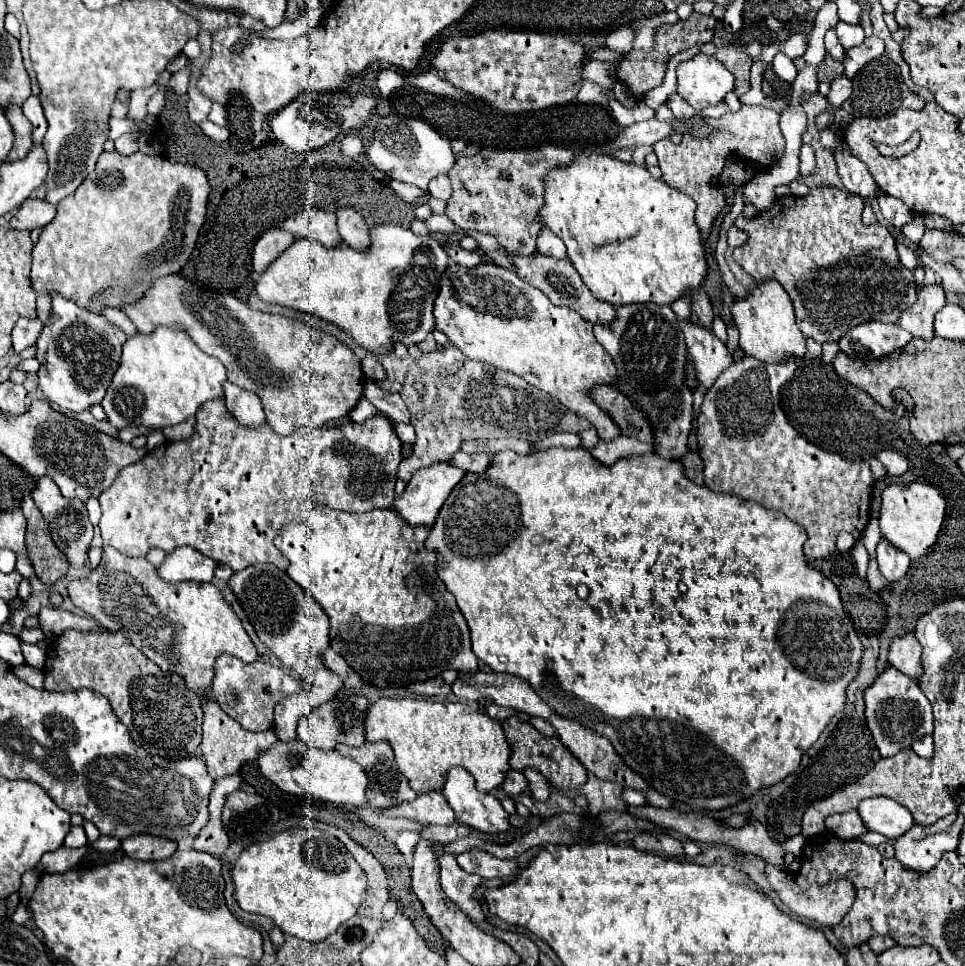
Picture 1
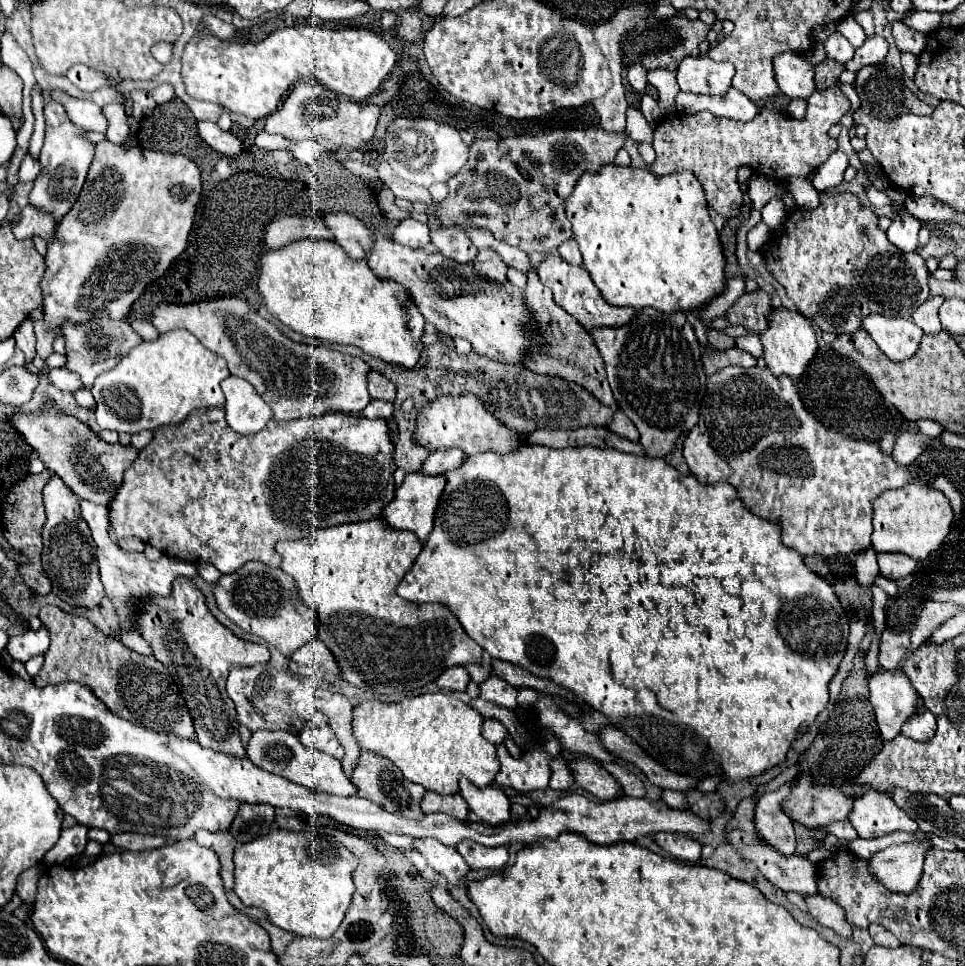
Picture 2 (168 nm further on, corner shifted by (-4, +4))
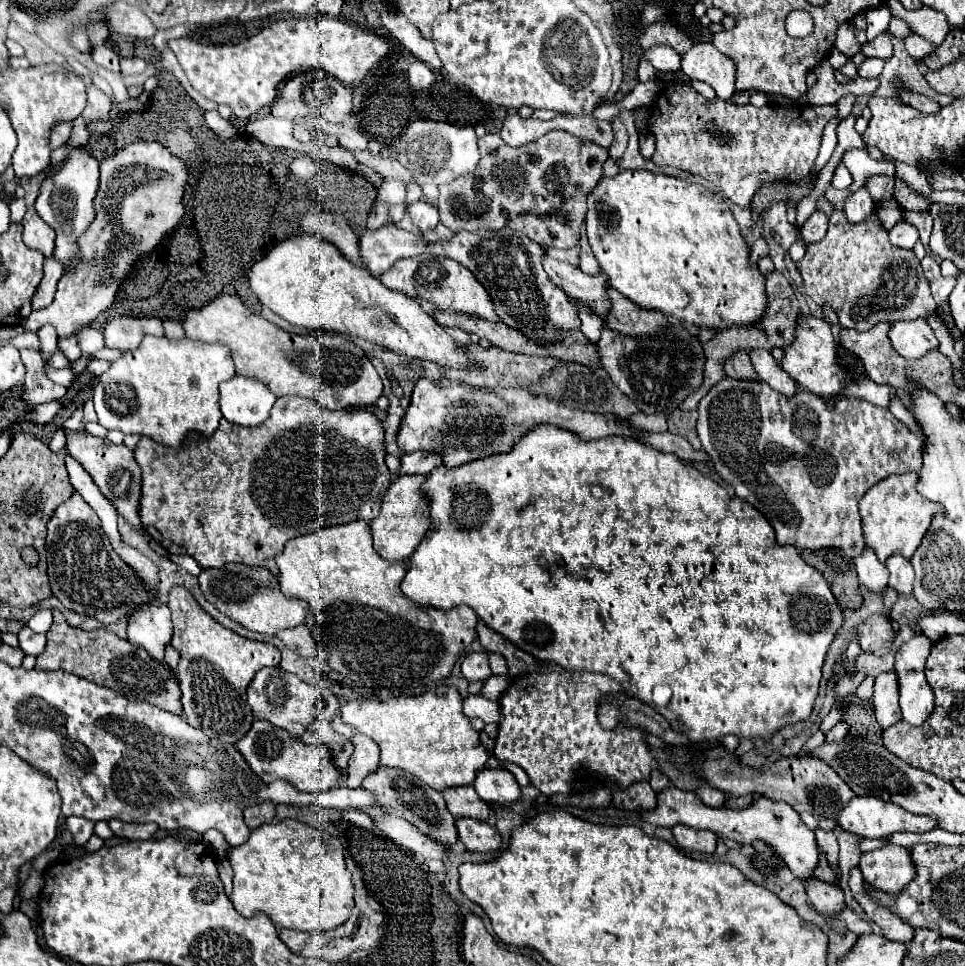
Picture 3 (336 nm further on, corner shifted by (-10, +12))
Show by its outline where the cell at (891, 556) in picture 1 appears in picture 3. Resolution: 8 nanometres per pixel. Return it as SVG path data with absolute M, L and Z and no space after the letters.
M893 555L887 559L885 567L889 569L889 587L895 589L899 595L911 595L911 589L913 589L911 563L901 555Z

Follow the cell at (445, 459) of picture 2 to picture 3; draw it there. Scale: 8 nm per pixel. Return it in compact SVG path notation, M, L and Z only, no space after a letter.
M405 453L401 457L401 469L399 469L399 475L413 475L413 473L419 473L419 475L429 475L433 471L433 467L437 467L441 463L441 455L435 455L435 453Z

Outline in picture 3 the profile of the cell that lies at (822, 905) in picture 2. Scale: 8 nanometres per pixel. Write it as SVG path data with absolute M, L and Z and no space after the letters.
M845 909L841 915L839 915L839 919L841 921L845 921L847 923L847 927L855 933L855 935L869 935L869 933L873 933L873 929L871 929L871 925L867 923L867 921L863 921L853 909Z

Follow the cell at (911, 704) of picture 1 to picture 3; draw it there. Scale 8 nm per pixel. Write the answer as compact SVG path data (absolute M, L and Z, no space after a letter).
M893 671L881 673L875 679L875 695L873 695L873 705L875 705L875 717L877 723L887 729L895 723L901 721L901 709L899 709L899 685L897 685L897 675Z

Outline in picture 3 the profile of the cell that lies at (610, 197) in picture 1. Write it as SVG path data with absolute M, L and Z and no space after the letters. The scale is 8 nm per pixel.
M621 171L597 183L589 195L585 223L589 245L601 271L609 275L609 285L643 309L657 309L679 321L713 331L753 325L767 311L765 275L749 261L751 247L745 243L727 201L703 185L663 173Z

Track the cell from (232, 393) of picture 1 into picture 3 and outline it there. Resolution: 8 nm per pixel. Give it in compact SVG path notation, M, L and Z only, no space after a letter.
M235 375L219 385L219 407L227 421L243 427L257 427L275 403L275 395L257 379Z

